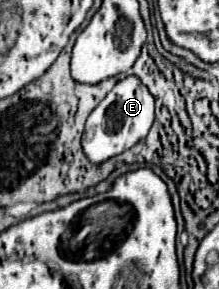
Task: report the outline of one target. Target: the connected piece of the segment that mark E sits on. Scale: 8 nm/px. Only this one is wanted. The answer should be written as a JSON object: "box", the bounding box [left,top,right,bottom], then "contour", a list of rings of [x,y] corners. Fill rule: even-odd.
{"box":[83,75,155,165],"contour":[[[121,75],[117,85],[107,93],[107,97],[91,111],[85,133],[83,133],[83,151],[91,163],[99,165],[125,149],[141,141],[155,121],[155,97],[141,83],[137,75]]]}

